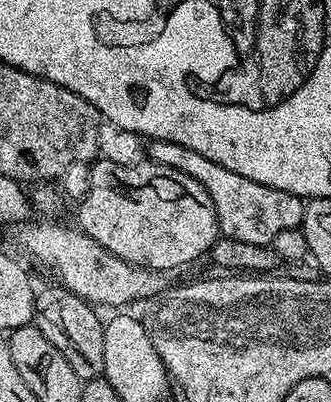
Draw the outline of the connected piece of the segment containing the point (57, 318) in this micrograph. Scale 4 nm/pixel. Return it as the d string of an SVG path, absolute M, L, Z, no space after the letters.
M61 284L53 285L48 287L47 290L39 289L37 291L34 300L33 326L40 328L40 332L44 332L44 336L48 336L48 340L52 340L52 344L56 344L56 348L60 348L64 360L68 360L68 364L72 364L72 369L75 370L76 376L80 376L83 382L91 382L94 378L103 377L104 322L103 319L98 319L99 311L83 298L66 289L65 286Z

